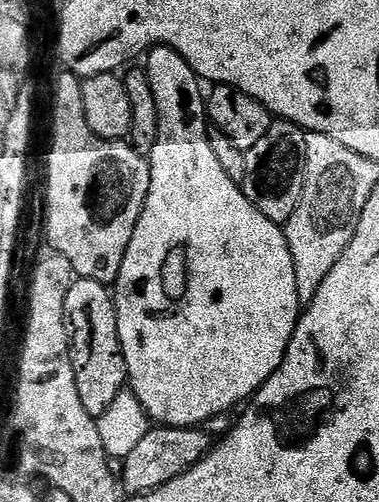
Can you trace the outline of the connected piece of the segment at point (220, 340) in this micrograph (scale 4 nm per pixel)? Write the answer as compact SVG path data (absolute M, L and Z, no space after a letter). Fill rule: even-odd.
M170 45L153 46L148 50L144 61L143 68L149 77L151 92L155 94L155 107L159 107L159 139L155 139L155 147L152 153L148 154L151 191L139 215L135 235L131 235L127 255L123 255L123 267L119 267L119 275L115 282L119 339L129 372L128 388L145 408L150 422L161 427L170 425L192 429L201 427L212 416L236 410L242 403L248 402L254 393L260 391L263 383L271 379L271 375L275 375L279 363L283 363L283 355L287 355L291 335L303 312L303 302L299 299L299 291L295 287L295 263L287 247L284 228L267 219L263 211L259 211L249 202L240 184L233 181L231 175L227 175L227 171L223 171L219 159L215 159L215 151L211 151L208 139L210 126L207 124L207 97L203 89L201 93L203 85L196 71L187 63L187 59L183 59L183 55L175 52Z

